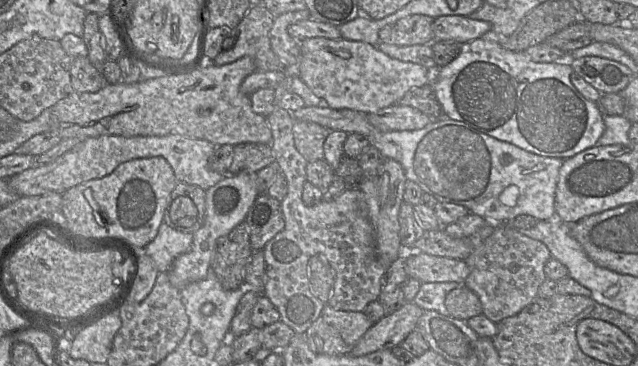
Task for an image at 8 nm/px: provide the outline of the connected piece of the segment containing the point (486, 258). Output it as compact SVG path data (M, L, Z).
M509 224L500 225L465 260L469 275L464 285L479 297L482 313L497 324L516 315L538 297L539 288L546 279L544 268L551 257L542 242L523 235Z

